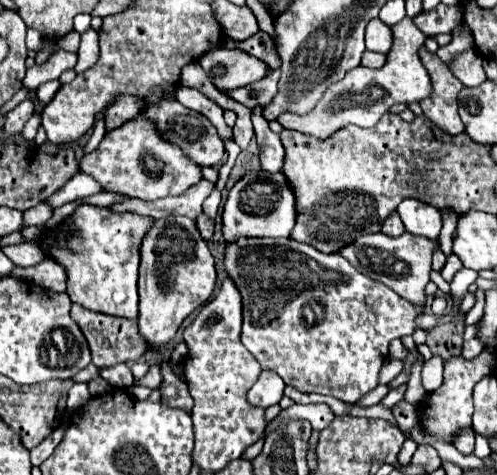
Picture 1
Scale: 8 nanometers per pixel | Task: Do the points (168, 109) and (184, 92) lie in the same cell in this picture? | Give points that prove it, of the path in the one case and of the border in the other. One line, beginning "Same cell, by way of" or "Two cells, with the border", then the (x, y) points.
Two cells, with the border (173, 98), (188, 109), (195, 110), (195, 112), (199, 112), (199, 114), (207, 118), (217, 129), (220, 141), (224, 143)

